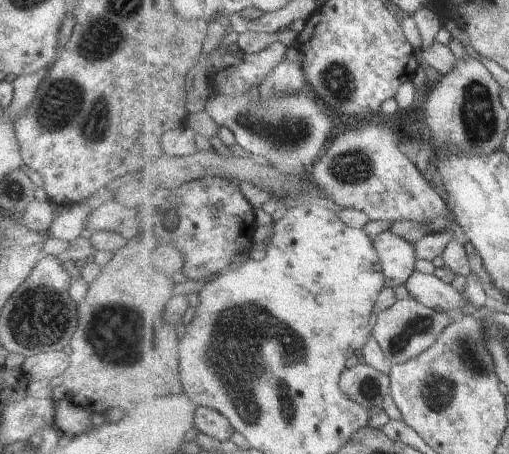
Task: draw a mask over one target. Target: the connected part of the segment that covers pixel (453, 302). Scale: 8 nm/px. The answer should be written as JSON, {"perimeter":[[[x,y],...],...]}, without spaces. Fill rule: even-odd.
{"perimeter":[[[415,272],[405,286],[408,298],[431,309],[441,308],[442,311],[455,312],[467,304],[464,292],[458,292],[451,284],[443,282],[434,274]]]}

